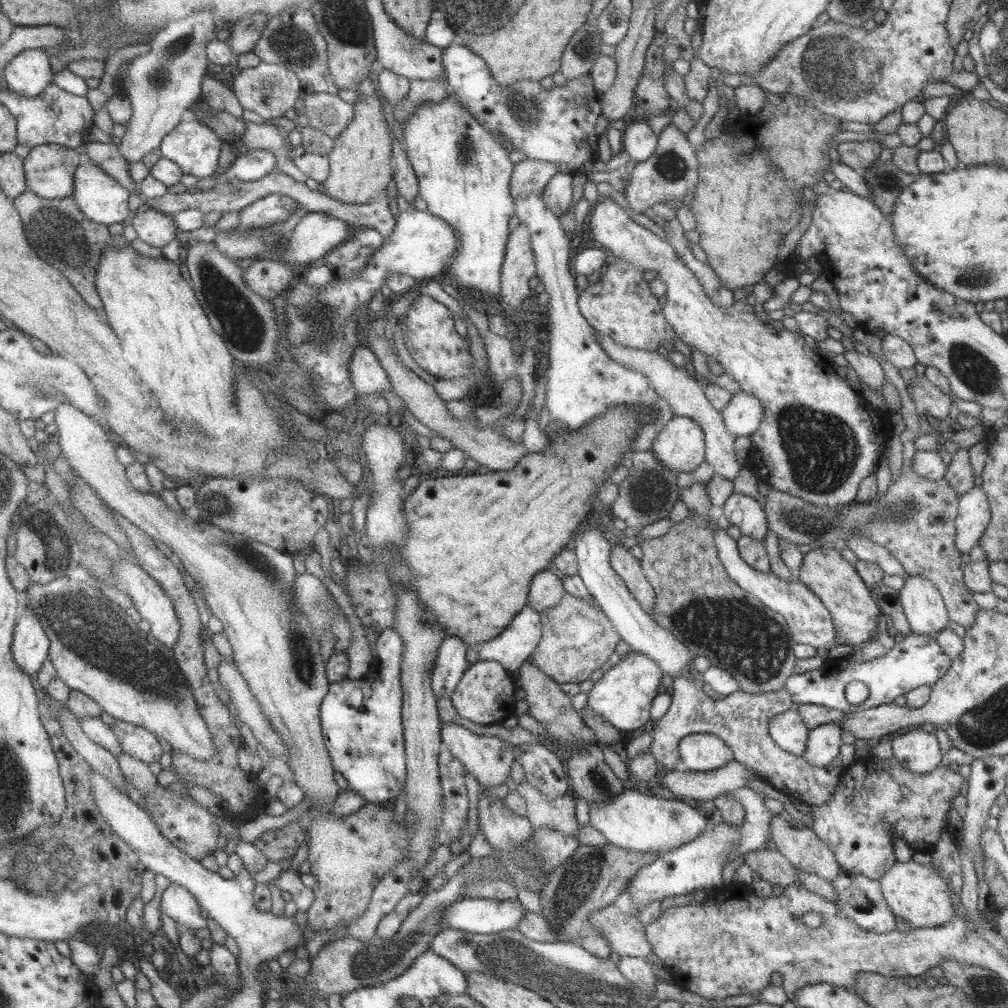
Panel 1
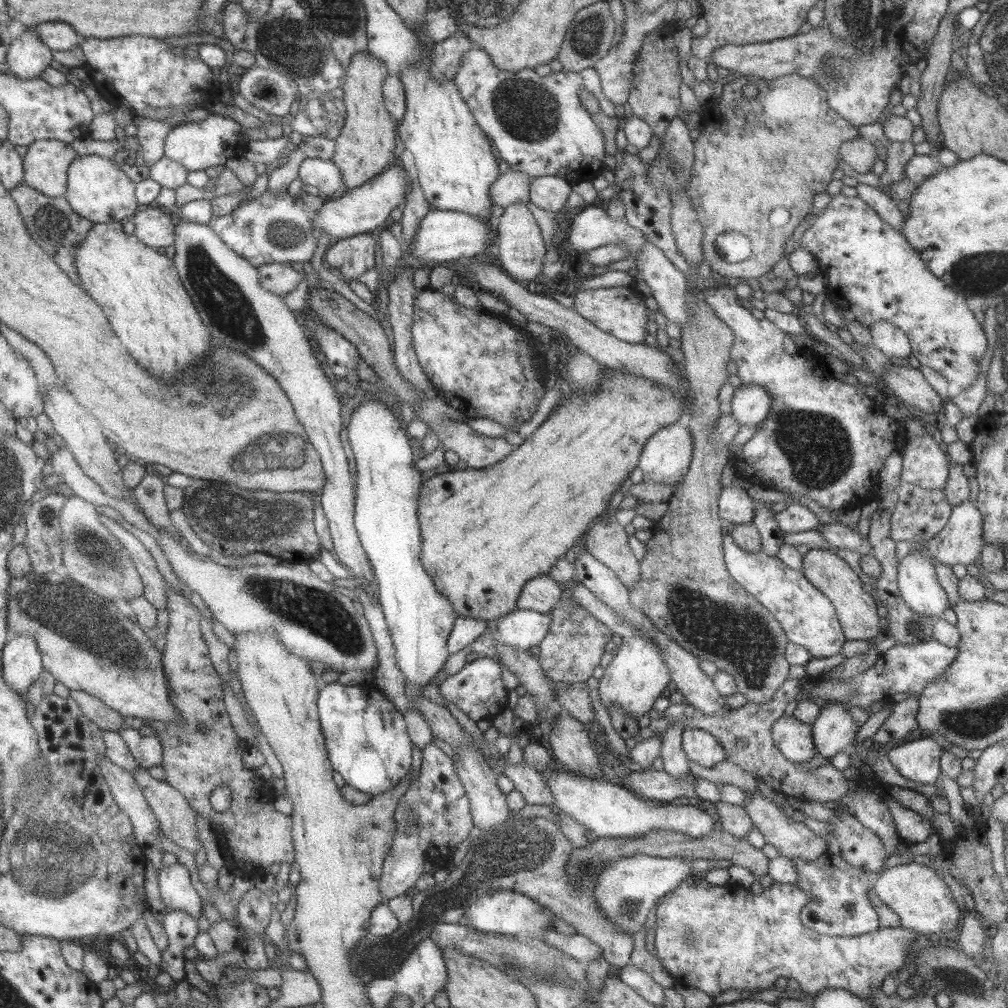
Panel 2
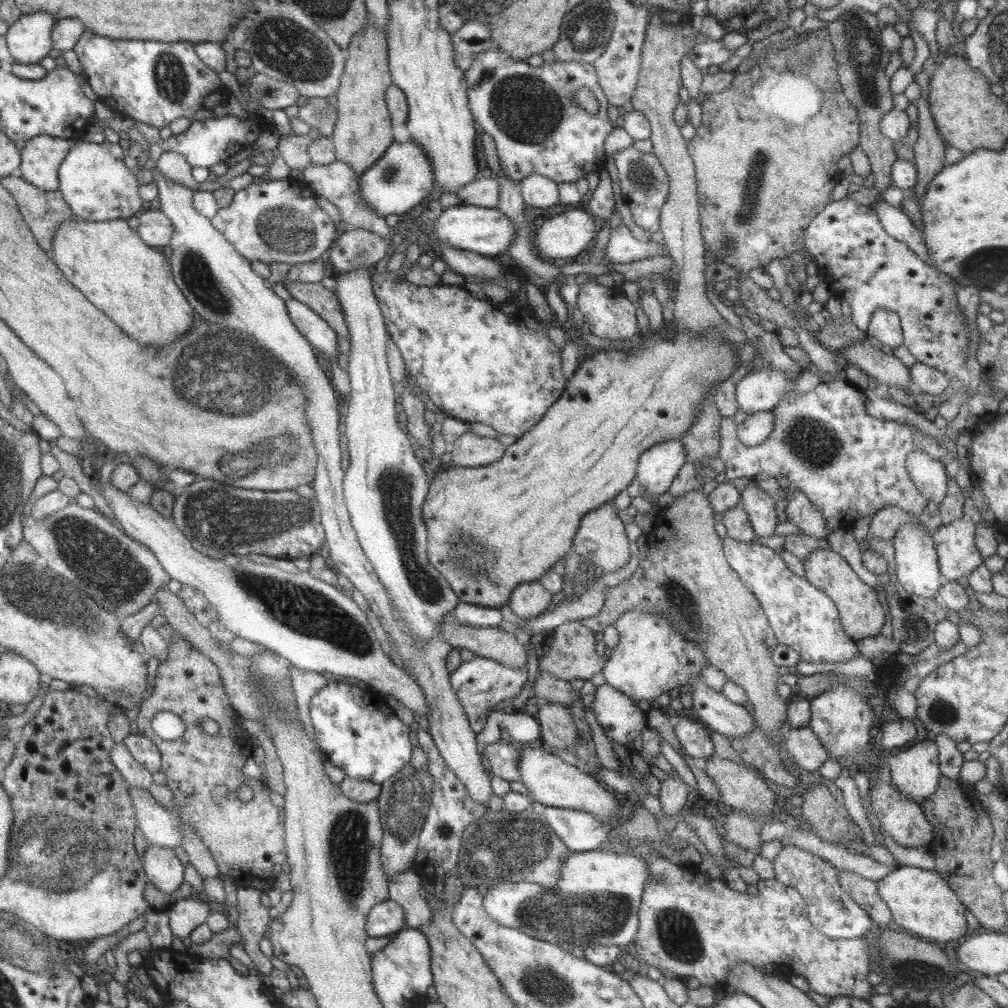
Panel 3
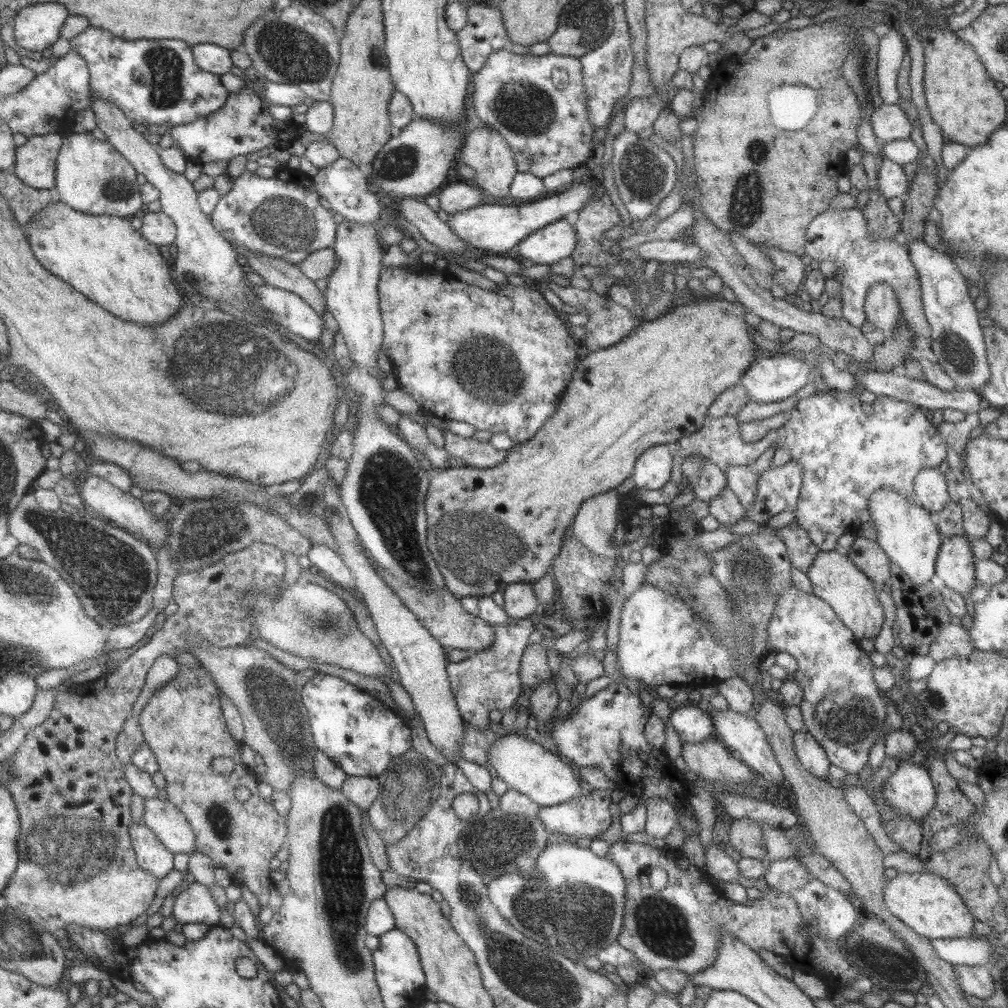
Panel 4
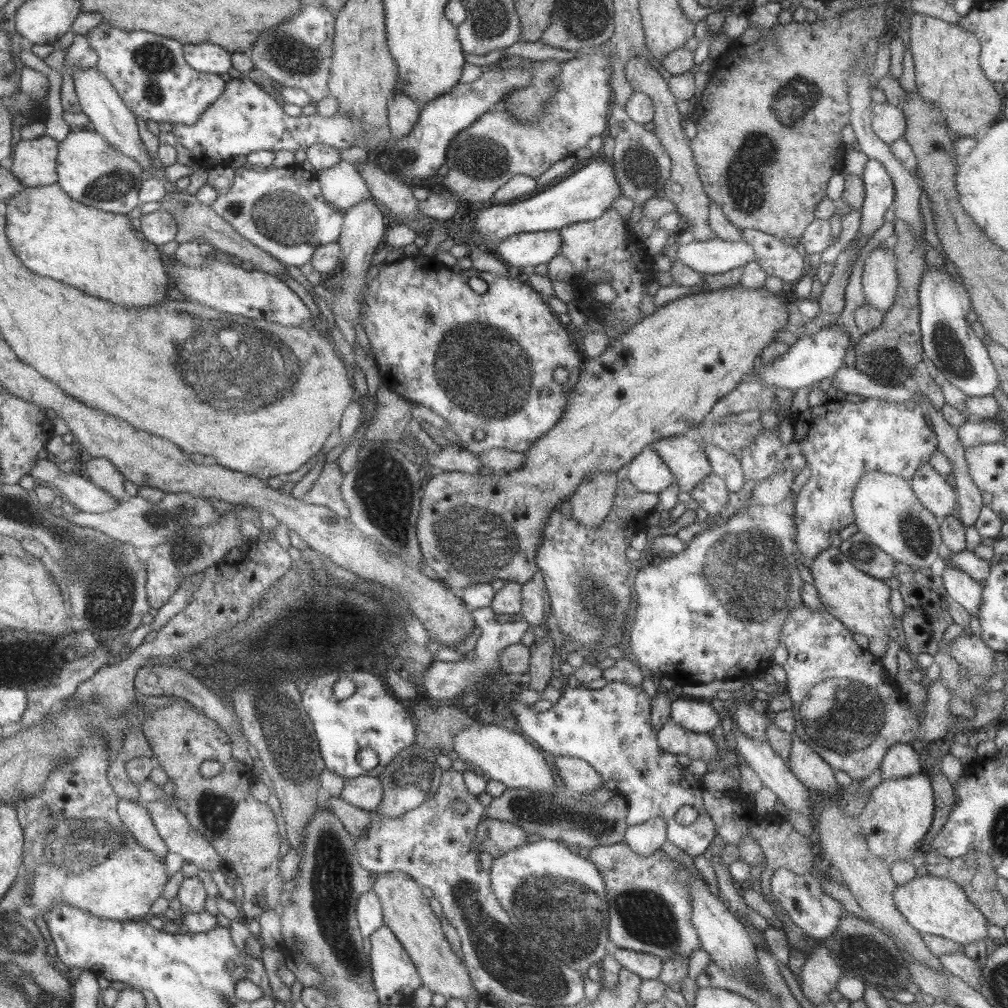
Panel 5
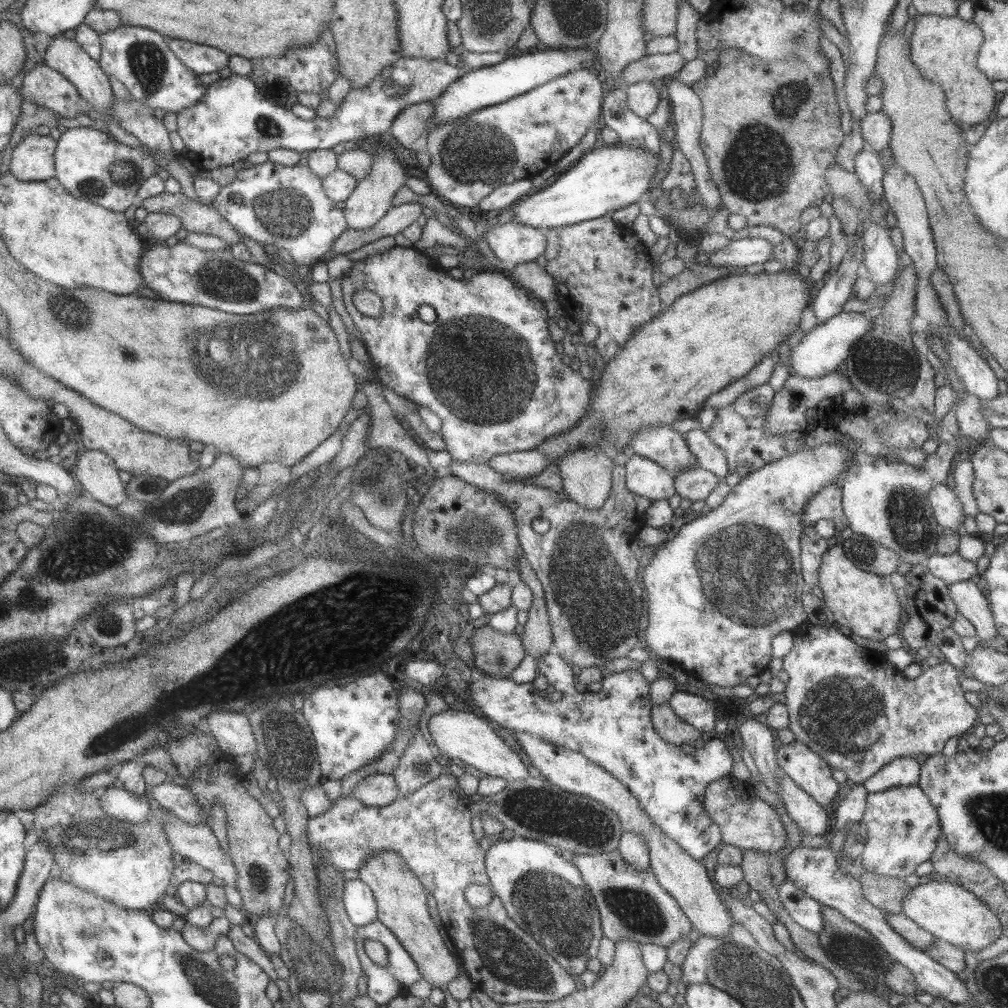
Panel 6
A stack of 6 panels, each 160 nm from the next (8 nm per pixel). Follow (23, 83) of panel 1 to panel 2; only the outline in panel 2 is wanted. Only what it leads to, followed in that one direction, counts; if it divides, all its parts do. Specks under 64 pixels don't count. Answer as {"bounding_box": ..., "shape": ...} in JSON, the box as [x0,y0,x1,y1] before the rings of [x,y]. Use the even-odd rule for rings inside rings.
{"bounding_box":[6,27,52,79],"shape":[[[27,27],[7,47],[6,62],[9,73],[18,79],[38,77],[51,62],[52,50],[35,33],[33,27]]]}

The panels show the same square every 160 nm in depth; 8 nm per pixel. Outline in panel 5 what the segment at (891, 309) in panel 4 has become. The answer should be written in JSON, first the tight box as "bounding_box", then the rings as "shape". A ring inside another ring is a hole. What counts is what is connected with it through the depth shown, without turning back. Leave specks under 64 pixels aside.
{"bounding_box":[861,248,898,314],"shape":[[[875,248],[863,262],[861,288],[865,304],[883,314],[893,306],[897,293],[898,278],[893,259],[891,248]]]}

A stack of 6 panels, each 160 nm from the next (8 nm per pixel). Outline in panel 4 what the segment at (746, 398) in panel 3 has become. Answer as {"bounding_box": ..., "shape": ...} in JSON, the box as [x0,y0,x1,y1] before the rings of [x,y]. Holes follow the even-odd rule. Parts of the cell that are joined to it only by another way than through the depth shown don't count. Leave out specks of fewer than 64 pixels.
{"bounding_box":[739,349,824,403],"shape":[[[824,349],[809,351],[808,353],[803,353],[803,356],[774,352],[771,357],[757,357],[741,376],[739,384],[743,386],[745,394],[749,396],[749,401],[772,403],[786,400],[797,393],[809,381],[812,368],[817,368],[817,360],[820,360],[821,351]]]}

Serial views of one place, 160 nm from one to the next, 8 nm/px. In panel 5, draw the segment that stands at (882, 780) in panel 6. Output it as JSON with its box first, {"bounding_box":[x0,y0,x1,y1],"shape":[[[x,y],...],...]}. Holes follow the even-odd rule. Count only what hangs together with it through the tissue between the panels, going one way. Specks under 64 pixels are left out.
{"bounding_box":[879,743,923,780],"shape":[[[896,743],[889,747],[879,769],[882,780],[913,777],[923,772],[919,764],[919,756],[908,743]]]}

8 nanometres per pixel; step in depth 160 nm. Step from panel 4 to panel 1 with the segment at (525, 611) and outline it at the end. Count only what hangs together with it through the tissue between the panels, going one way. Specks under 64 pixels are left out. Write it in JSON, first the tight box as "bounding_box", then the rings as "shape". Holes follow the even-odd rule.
{"bounding_box":[526,568,564,612],"shape":[[[547,568],[533,575],[526,604],[533,610],[541,612],[553,608],[564,593],[561,579],[557,578]]]}

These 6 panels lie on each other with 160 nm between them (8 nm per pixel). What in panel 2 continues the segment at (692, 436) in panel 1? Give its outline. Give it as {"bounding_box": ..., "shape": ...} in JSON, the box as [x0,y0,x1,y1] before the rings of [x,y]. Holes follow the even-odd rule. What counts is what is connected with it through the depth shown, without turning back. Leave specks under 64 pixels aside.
{"bounding_box":[637,422,692,484],"shape":[[[675,422],[654,432],[643,445],[638,456],[637,468],[641,469],[642,480],[655,484],[675,484],[687,472],[692,457],[692,438],[686,424]]]}

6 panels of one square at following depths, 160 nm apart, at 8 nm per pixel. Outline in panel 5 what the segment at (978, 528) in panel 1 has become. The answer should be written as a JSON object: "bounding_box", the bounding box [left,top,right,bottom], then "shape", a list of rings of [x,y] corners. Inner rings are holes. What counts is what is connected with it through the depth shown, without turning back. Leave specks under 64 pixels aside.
{"bounding_box":[941,557,982,618],"shape":[[[942,557],[942,560],[945,561],[943,561],[944,571],[941,578],[949,598],[978,618],[982,583],[973,580],[958,568],[954,568],[946,557]]]}

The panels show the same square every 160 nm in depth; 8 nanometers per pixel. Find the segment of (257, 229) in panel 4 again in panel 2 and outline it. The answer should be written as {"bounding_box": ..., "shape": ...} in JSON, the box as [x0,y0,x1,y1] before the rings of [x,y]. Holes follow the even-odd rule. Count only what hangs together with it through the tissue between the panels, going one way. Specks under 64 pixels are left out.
{"bounding_box":[208,189,318,268],"shape":[[[265,189],[262,194],[247,202],[239,203],[233,212],[213,216],[208,225],[228,248],[255,268],[262,265],[303,263],[309,266],[318,235],[312,227],[313,214],[305,211],[299,197],[292,198],[287,190],[272,193]]]}

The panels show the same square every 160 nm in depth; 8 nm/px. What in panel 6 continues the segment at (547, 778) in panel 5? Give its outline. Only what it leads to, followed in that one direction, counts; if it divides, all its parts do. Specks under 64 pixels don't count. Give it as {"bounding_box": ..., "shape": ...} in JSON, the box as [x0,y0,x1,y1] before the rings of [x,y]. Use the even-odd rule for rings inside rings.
{"bounding_box":[427,707,529,782],"shape":[[[447,707],[447,709],[432,714],[427,722],[427,730],[433,741],[434,752],[451,762],[453,758],[459,759],[466,769],[473,771],[477,775],[493,776],[503,779],[505,782],[525,779],[529,776],[525,765],[525,760],[510,748],[508,744],[501,740],[498,733],[490,728],[486,718],[479,718],[467,710],[461,708]]]}

